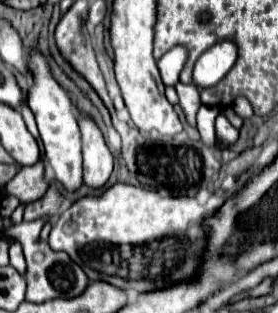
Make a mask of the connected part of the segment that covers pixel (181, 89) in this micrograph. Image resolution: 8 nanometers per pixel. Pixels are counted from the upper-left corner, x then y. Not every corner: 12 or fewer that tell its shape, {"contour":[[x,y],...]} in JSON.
{"contour":[[176,85],[180,107],[190,127],[196,127],[198,91],[192,85]]}

